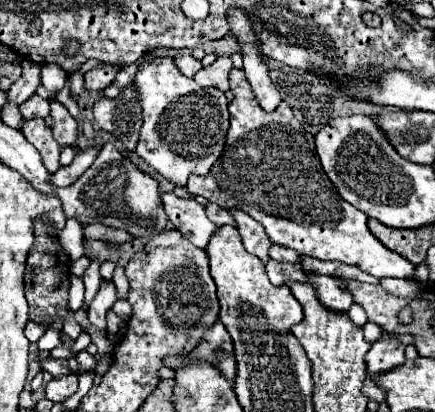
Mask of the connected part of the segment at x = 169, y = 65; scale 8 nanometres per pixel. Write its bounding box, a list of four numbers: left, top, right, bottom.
[134,56,228,186]

